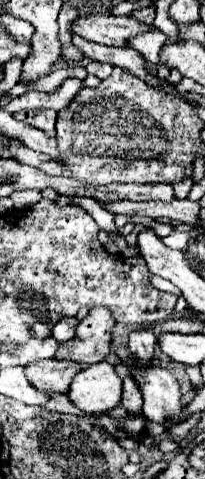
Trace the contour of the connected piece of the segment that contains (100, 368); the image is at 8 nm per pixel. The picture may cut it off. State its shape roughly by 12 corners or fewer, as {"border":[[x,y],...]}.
{"border":[[100,361],[80,369],[66,395],[84,413],[120,403],[122,379]]}

